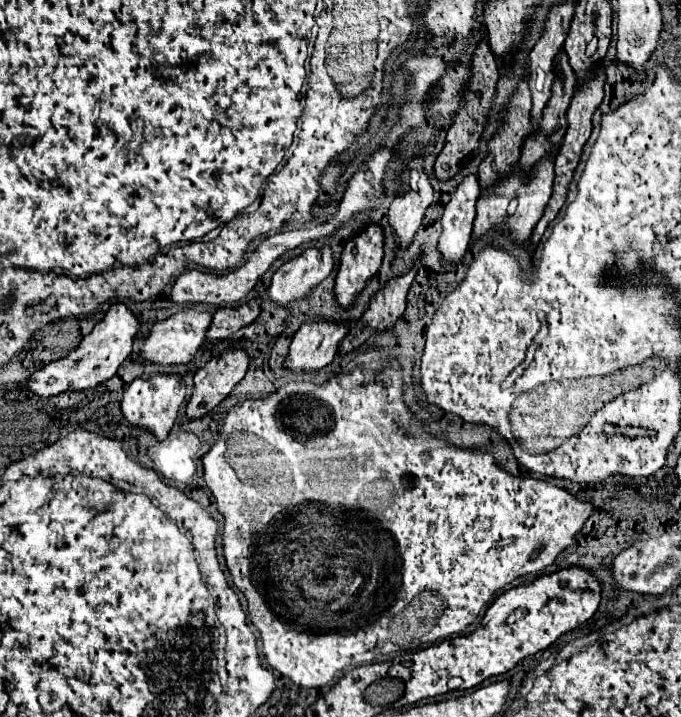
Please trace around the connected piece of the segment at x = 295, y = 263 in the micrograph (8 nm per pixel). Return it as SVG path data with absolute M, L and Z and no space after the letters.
M309 248L295 260L285 262L271 280L269 300L287 306L295 300L307 300L309 292L319 286L333 270L333 254L329 248Z

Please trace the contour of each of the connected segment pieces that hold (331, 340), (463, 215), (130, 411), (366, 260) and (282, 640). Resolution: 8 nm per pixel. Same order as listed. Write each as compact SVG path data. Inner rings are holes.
M321 320L301 326L291 340L289 356L287 362L283 362L283 368L293 372L317 372L329 366L347 332L347 324Z
M467 176L455 194L451 196L451 202L445 206L445 214L441 218L443 232L439 236L437 250L441 252L443 262L459 264L469 248L471 240L471 228L475 220L475 202L479 198L479 182L477 176Z
M155 374L149 380L137 378L127 386L127 390L123 394L121 412L123 412L123 418L127 420L129 426L143 428L143 430L151 432L157 440L165 440L171 426L175 424L175 418L177 418L183 398L185 398L185 386L183 386L181 378L177 378L177 376Z
M375 224L367 226L363 234L349 240L343 248L333 296L337 304L351 308L369 280L377 274L383 260L383 230Z
M397 362L387 364L385 374L393 378L393 388L379 388L377 382L367 382L363 378L361 370L353 370L351 374L339 374L337 378L331 378L327 384L317 386L317 384L309 384L309 382L291 382L287 386L283 386L279 392L263 398L263 400L245 400L243 404L235 406L229 416L225 418L223 430L221 430L221 438L217 440L217 444L203 456L203 466L205 466L205 482L217 502L217 510L223 514L223 558L225 558L225 566L233 578L233 584L245 594L247 598L247 612L249 612L249 620L251 624L259 630L261 634L261 642L263 642L263 654L267 664L281 672L285 678L289 678L291 682L295 682L297 686L303 688L321 688L327 686L329 682L333 682L335 678L339 678L343 672L347 672L349 668L357 668L363 664L373 664L373 662L381 662L381 660L391 660L393 656L401 656L407 652L417 652L419 648L423 648L421 644L433 644L439 640L445 640L449 636L455 636L459 632L463 632L467 626L471 626L475 622L475 618L479 616L479 612L497 596L499 590L503 590L507 584L511 584L515 578L521 578L525 574L535 574L547 566L551 566L555 562L555 558L573 542L575 534L583 528L585 520L591 516L591 512L595 510L589 502L575 498L571 492L557 488L551 482L545 480L535 480L535 478L513 478L509 472L505 472L503 468L499 468L493 460L491 454L487 454L485 450L463 450L463 448L435 448L435 450L421 450L421 428L415 424L415 416L409 412L409 408L403 402L403 380L401 380L401 366Z

